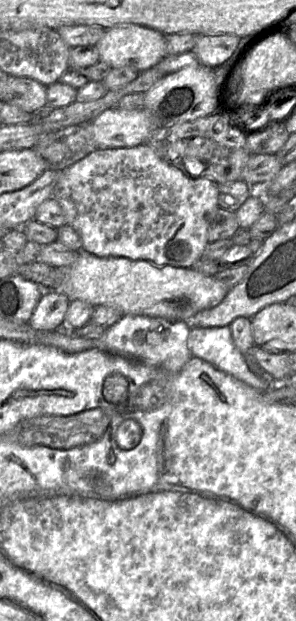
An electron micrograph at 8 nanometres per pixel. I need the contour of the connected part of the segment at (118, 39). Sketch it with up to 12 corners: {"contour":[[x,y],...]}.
{"contour":[[134,23],[105,29],[100,61],[141,72],[167,56],[166,35]]}

